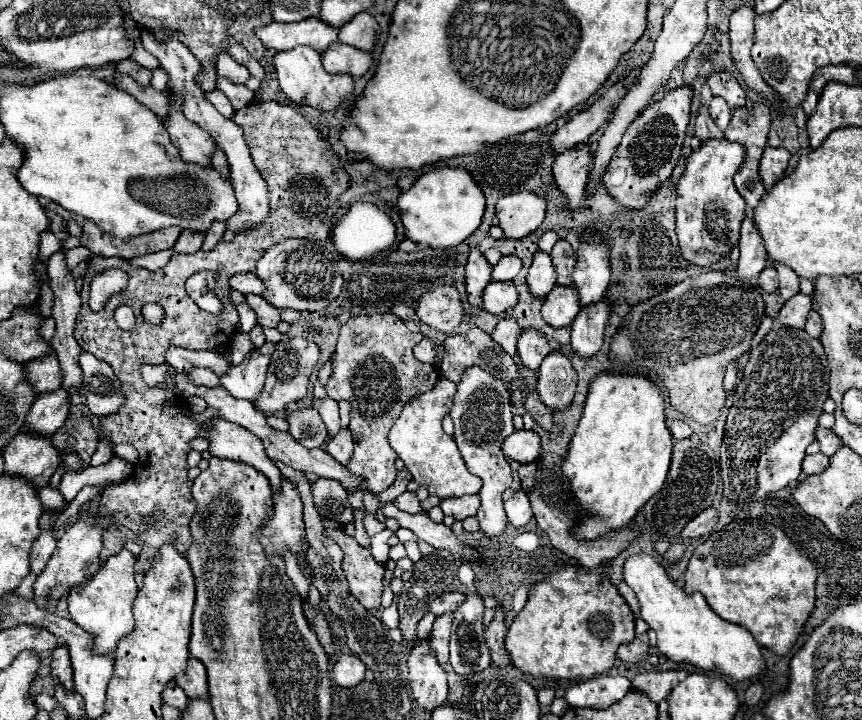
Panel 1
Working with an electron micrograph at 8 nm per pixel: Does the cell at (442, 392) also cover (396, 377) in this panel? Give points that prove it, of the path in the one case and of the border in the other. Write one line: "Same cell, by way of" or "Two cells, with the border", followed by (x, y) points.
Two cells, with the border (397, 457), (388, 440), (389, 431), (402, 413), (404, 406), (414, 396), (419, 396), (428, 390), (432, 390), (441, 377)

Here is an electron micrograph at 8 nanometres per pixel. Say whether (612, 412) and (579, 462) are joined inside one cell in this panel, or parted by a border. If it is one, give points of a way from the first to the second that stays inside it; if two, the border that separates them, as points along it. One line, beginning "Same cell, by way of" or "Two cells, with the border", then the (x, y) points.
Same cell, by way of (593, 450)

